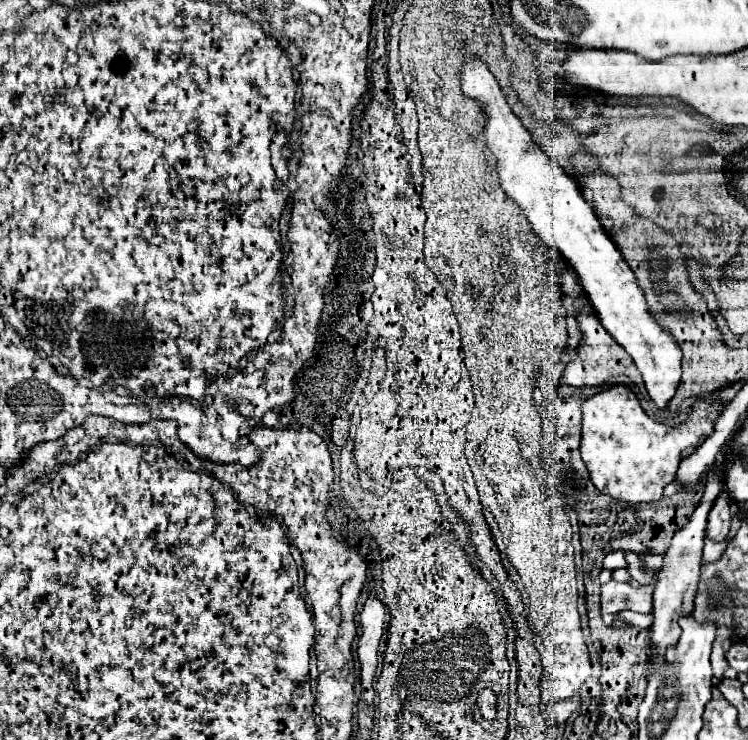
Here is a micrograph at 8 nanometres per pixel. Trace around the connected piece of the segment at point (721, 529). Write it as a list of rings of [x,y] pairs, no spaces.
[[[721,491],[717,501],[713,503],[713,509],[709,511],[707,535],[715,541],[721,541],[727,537],[729,527],[731,527],[731,501],[727,491]]]

